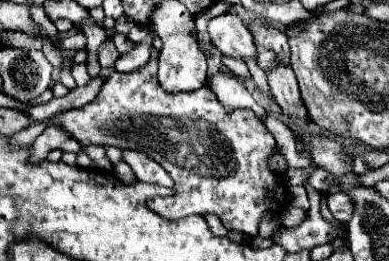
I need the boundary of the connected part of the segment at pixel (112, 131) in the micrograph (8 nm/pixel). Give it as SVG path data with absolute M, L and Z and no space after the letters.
M151 57L145 67L133 73L111 73L91 103L59 113L51 117L49 123L65 127L81 143L81 147L87 147L89 143L113 145L119 149L145 151L153 157L175 181L175 193L171 197L149 201L149 207L159 211L165 219L181 219L193 213L213 213L229 231L237 229L247 235L257 235L261 215L271 209L281 211L287 203L287 191L281 177L271 173L267 167L265 151L275 149L275 139L267 131L265 123L251 109L227 111L209 87L189 93L167 93L157 79L157 57Z

